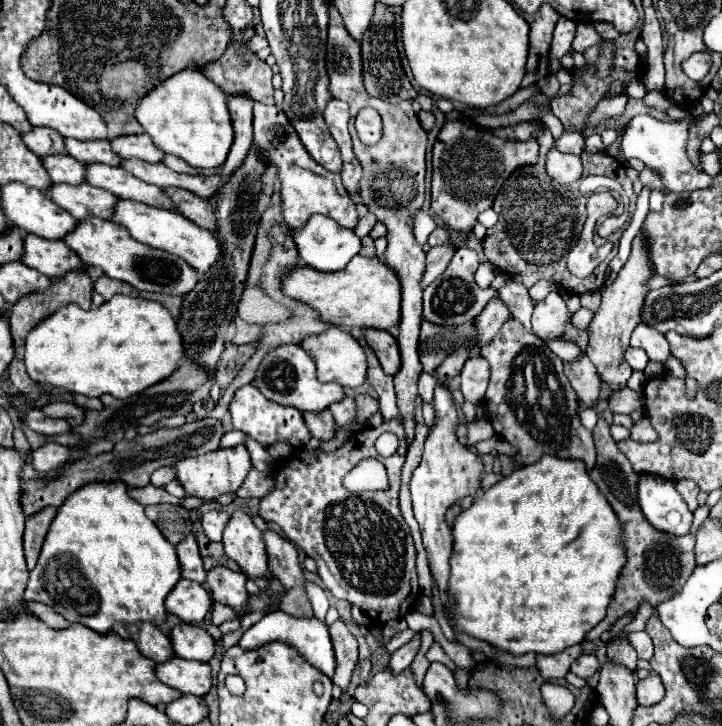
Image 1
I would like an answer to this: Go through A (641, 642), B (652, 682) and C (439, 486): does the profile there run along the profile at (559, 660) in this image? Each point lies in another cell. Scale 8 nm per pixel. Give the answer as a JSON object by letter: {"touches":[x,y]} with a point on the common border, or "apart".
{"A":"apart","B":"apart","C":"apart"}

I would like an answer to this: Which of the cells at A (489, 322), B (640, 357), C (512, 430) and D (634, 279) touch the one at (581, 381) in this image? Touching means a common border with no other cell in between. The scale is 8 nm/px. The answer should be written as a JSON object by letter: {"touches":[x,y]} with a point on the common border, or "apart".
{"A":"apart","B":"apart","C":{"touches":[569,382]},"D":{"touches":[595,368]}}

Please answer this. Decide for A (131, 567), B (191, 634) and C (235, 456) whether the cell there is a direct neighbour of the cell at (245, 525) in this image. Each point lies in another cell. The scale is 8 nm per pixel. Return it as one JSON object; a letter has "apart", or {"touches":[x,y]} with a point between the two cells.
{"A":"apart","B":"apart","C":"apart"}

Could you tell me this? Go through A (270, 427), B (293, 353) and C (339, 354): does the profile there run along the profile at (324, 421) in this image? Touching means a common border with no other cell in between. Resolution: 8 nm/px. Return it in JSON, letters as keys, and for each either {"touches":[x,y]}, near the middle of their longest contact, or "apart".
{"A":{"touches":[305,425]},"B":{"touches":[315,412]},"C":"apart"}

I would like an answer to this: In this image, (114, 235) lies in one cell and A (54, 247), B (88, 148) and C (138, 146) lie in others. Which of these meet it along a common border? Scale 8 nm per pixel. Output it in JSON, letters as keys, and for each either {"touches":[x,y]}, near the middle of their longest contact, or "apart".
{"A":{"touches":[75,252]},"B":"apart","C":"apart"}

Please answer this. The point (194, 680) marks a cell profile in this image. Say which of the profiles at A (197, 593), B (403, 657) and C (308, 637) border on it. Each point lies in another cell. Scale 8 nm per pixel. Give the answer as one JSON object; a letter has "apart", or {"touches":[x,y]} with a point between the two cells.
{"A":"apart","B":"apart","C":"apart"}

